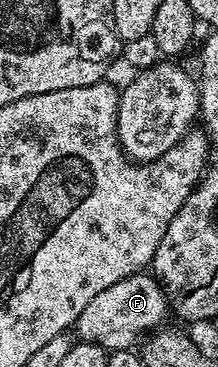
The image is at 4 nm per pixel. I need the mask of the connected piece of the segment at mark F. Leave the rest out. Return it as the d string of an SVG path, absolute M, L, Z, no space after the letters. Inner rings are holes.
M143 271L108 287L108 291L100 291L100 295L80 311L72 329L78 332L79 342L113 351L131 348L135 344L133 336L136 333L161 326L166 321L165 317L168 317L168 306L162 288L149 272Z

